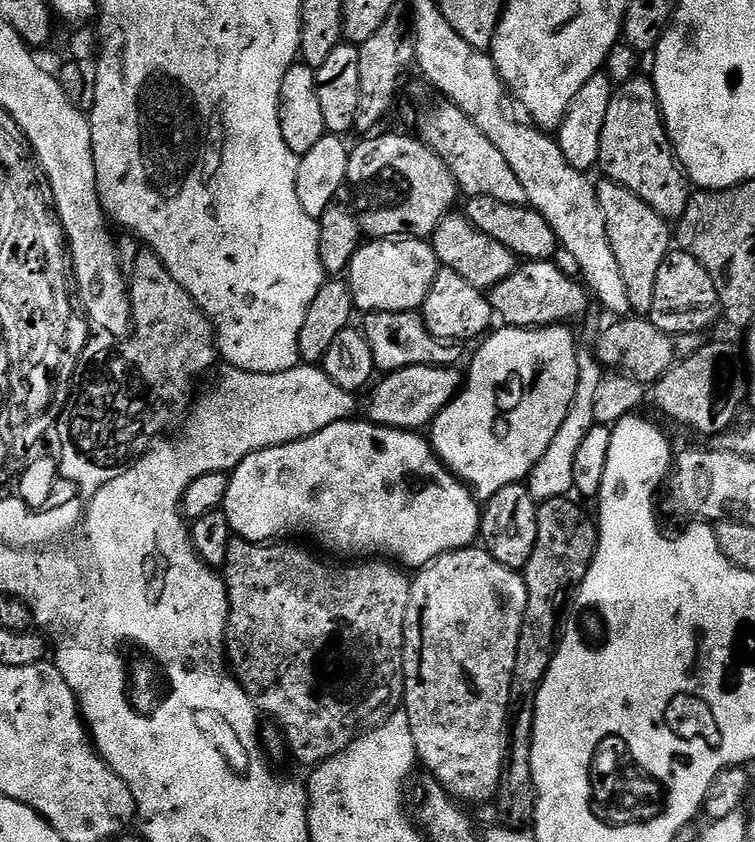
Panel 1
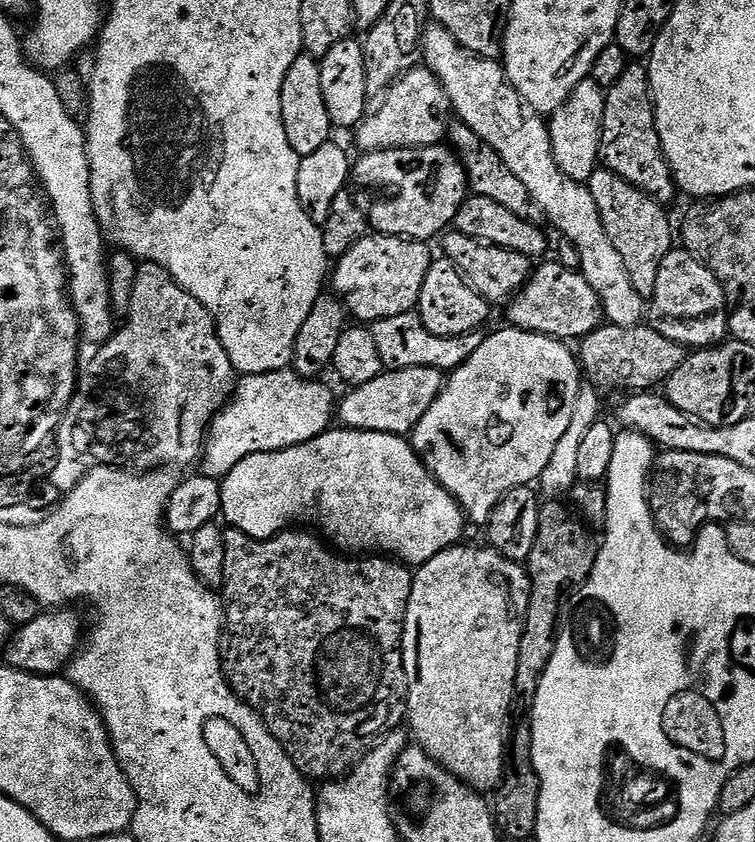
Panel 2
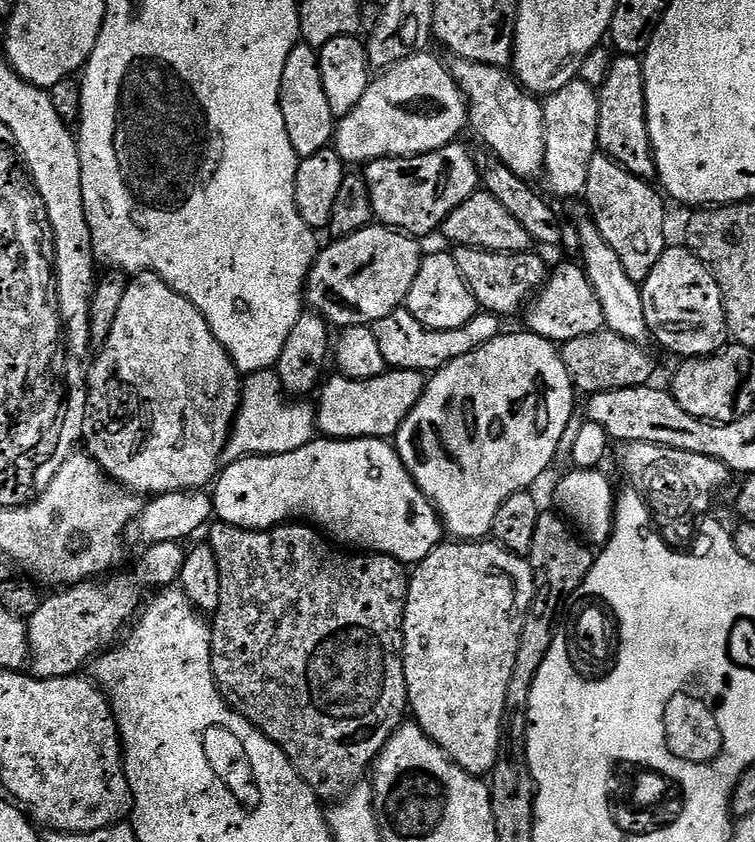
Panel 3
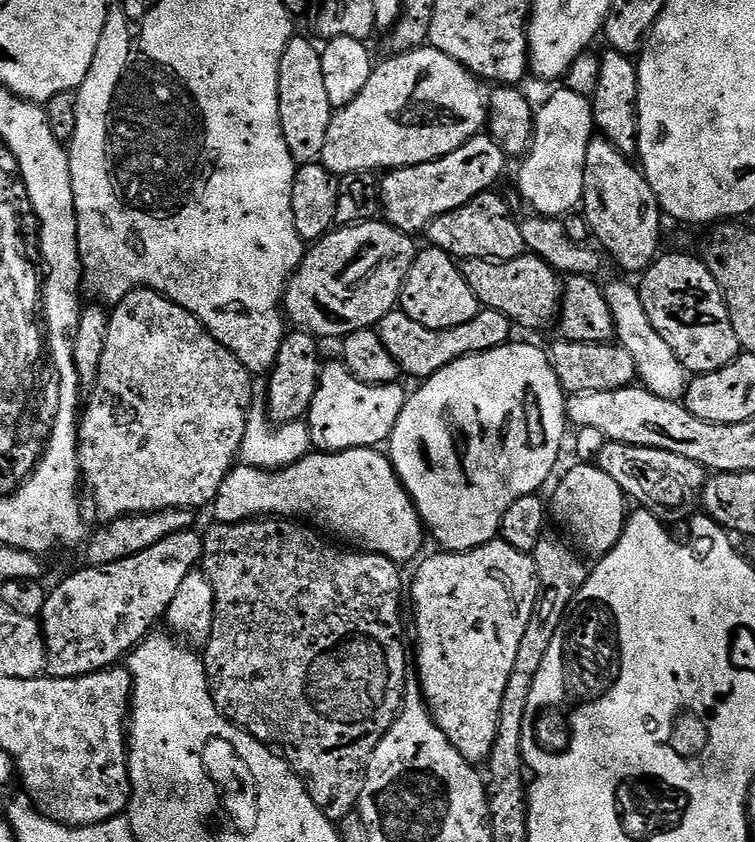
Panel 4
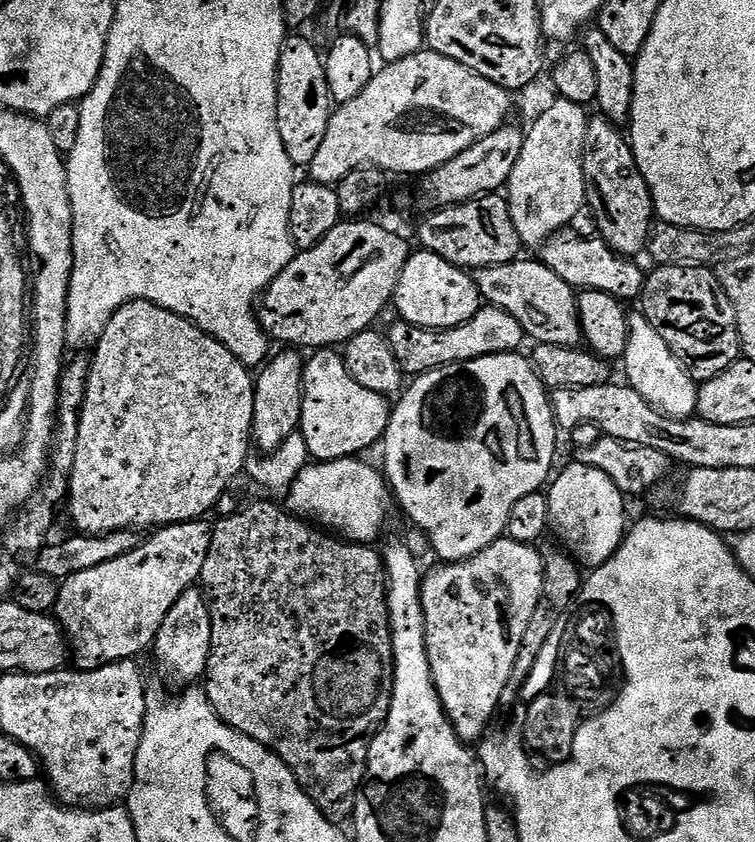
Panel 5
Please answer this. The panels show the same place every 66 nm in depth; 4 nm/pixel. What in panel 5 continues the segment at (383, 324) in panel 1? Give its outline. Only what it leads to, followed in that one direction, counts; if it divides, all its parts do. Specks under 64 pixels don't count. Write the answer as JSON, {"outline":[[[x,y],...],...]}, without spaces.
{"outline":[[[481,306],[474,318],[453,328],[419,328],[402,319],[397,319],[395,323],[392,329],[387,329],[386,335],[394,356],[408,374],[429,372],[451,364],[465,364],[483,356],[514,352],[523,349],[523,344],[526,344],[522,326],[518,326],[518,318],[510,318],[506,310],[491,306]]]}

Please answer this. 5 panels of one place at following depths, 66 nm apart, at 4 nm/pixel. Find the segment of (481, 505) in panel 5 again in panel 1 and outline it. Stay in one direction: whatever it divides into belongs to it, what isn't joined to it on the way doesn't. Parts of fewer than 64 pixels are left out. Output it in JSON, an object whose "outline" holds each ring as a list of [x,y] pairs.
{"outline":[[[553,324],[550,328],[497,327],[479,345],[481,348],[477,350],[476,357],[472,360],[472,365],[469,366],[468,370],[466,369],[466,379],[463,381],[460,391],[433,418],[430,425],[430,431],[432,431],[430,443],[434,451],[436,451],[436,457],[439,463],[447,471],[455,474],[459,480],[464,481],[481,501],[487,502],[494,494],[498,494],[498,490],[502,490],[502,486],[510,486],[511,484],[519,484],[527,481],[529,474],[532,472],[532,467],[540,461],[542,454],[546,454],[546,450],[550,450],[550,442],[554,442],[554,434],[558,434],[558,426],[562,426],[562,422],[566,422],[566,414],[570,414],[570,406],[574,402],[574,394],[578,390],[578,358],[580,357],[578,343],[576,344],[576,340],[572,337],[570,329],[571,327],[562,324]]]}

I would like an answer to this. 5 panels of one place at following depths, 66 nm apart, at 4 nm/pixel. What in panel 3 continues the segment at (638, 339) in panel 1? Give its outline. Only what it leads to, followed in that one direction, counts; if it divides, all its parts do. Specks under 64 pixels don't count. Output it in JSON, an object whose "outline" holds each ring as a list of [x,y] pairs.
{"outline":[[[607,330],[574,338],[560,348],[573,385],[581,393],[609,392],[615,388],[643,388],[652,376],[652,356],[643,343],[627,340]]]}

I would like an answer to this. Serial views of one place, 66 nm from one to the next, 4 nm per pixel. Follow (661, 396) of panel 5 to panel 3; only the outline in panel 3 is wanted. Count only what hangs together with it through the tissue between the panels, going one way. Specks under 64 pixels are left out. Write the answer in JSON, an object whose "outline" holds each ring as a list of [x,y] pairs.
{"outline":[[[581,219],[579,225],[584,247],[580,251],[579,259],[582,261],[584,273],[588,275],[594,286],[594,294],[598,294],[598,302],[602,302],[605,329],[627,340],[647,341],[650,333],[646,326],[646,310],[642,310],[640,285],[633,282],[630,274],[626,274],[626,270],[622,270],[622,262],[618,259],[618,254],[614,254],[614,250],[610,250],[606,238],[602,238],[602,234],[598,234],[596,225],[592,223],[591,219]]]}

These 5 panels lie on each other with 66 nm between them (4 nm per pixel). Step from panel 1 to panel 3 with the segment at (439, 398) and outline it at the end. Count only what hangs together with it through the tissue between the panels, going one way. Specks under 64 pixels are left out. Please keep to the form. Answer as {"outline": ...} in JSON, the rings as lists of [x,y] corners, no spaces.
{"outline":[[[400,369],[386,370],[378,378],[370,380],[350,380],[339,374],[333,376],[323,383],[319,393],[316,422],[317,431],[323,437],[335,440],[358,440],[362,437],[388,440],[395,437],[400,423],[417,405],[427,384],[423,373]]]}

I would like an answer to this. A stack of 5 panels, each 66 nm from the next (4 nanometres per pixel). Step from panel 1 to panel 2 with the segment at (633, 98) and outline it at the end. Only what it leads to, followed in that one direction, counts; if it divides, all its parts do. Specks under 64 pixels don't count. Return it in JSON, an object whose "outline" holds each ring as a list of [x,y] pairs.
{"outline":[[[629,63],[628,68],[606,90],[602,138],[600,139],[600,164],[614,174],[626,178],[650,198],[668,206],[678,196],[676,179],[664,157],[662,142],[656,129],[656,109],[652,107],[652,89],[648,87],[648,70],[643,63]]]}

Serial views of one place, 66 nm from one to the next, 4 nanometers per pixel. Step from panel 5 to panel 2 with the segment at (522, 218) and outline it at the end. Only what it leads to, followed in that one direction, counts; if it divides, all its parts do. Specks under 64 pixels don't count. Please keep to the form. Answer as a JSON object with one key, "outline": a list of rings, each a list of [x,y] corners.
{"outline":[[[591,78],[583,80],[566,98],[557,112],[547,121],[554,158],[562,174],[570,180],[587,182],[600,164],[600,139],[602,138],[602,118],[604,117],[605,89],[600,88]]]}

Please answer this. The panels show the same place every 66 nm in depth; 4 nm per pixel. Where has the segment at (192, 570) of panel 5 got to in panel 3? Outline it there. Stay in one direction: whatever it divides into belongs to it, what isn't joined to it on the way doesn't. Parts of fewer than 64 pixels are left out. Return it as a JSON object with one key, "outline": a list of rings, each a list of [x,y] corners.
{"outline":[[[183,543],[154,544],[144,554],[136,564],[136,576],[112,574],[103,582],[74,584],[41,599],[40,609],[26,621],[31,675],[37,680],[77,675],[83,664],[91,665],[101,652],[113,647],[121,639],[120,631],[137,619],[145,603],[144,588],[163,590],[179,581],[186,555]]]}

